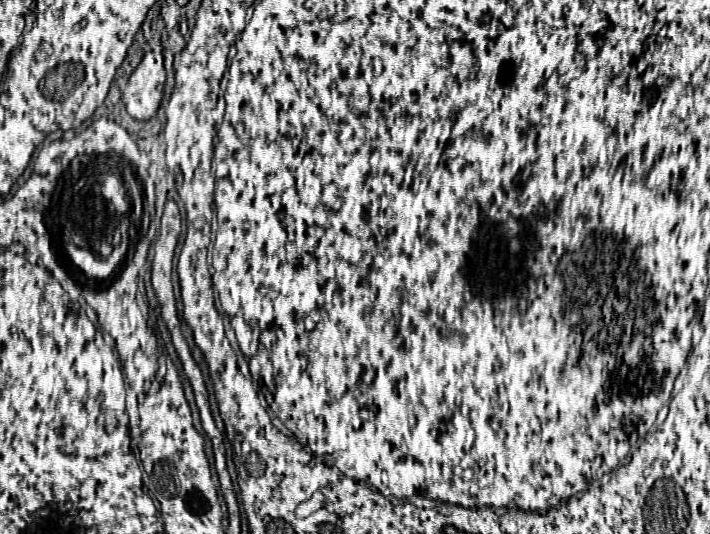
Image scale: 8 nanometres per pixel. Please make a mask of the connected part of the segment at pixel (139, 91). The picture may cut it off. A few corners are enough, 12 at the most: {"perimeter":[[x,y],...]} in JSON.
{"perimeter":[[146,52],[128,78],[132,118],[156,116],[166,72],[160,52]]}

